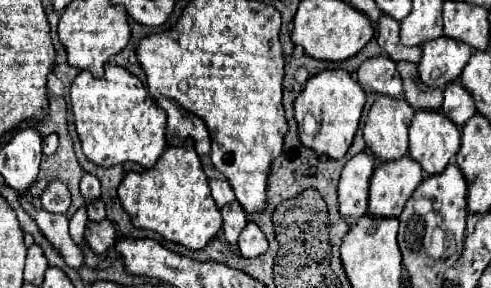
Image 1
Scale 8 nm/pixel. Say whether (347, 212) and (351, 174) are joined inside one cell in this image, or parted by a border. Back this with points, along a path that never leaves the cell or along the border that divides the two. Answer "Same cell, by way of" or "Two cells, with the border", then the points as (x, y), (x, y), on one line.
Same cell, by way of (344, 193)

